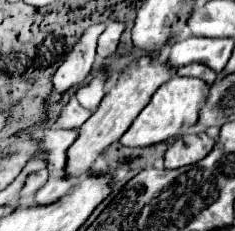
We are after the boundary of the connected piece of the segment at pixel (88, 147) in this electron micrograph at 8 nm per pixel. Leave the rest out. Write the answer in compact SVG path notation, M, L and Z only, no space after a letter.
M141 57L137 61L137 67L127 67L117 85L103 97L103 101L99 103L97 111L81 125L81 133L75 139L75 143L67 149L67 167L65 167L65 177L73 179L73 177L81 177L83 173L87 175L91 171L91 165L97 161L97 157L101 157L105 153L105 149L109 145L113 145L115 141L119 141L123 137L123 133L129 129L129 125L133 123L133 119L143 111L143 107L149 103L151 95L159 89L159 85L163 85L171 75L175 73L175 69L169 69L165 63L153 59L153 57Z

